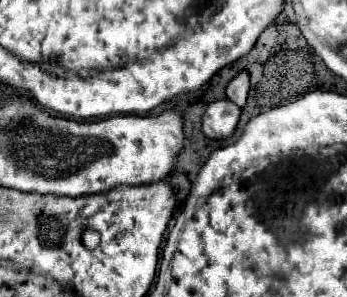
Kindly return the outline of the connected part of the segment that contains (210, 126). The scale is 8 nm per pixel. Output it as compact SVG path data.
M229 100L211 102L203 114L203 132L207 138L225 140L235 132L241 108Z

